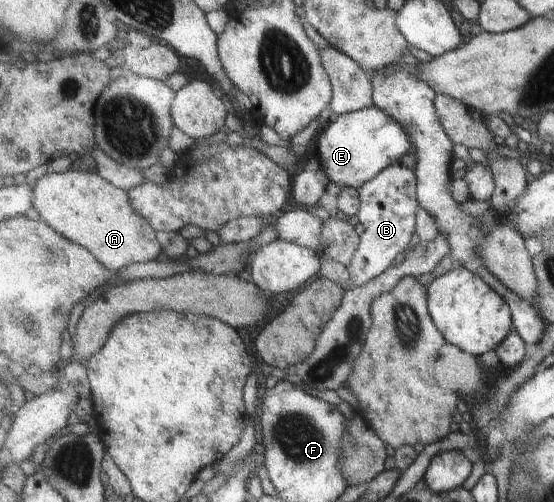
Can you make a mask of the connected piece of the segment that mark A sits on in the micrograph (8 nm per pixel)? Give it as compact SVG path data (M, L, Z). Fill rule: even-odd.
M70 169L64 172L47 173L39 178L34 187L34 209L41 220L47 222L54 230L94 253L94 256L107 269L119 273L134 263L150 262L165 251L157 241L157 230L151 222L134 208L128 192L115 187L101 175L87 171Z

